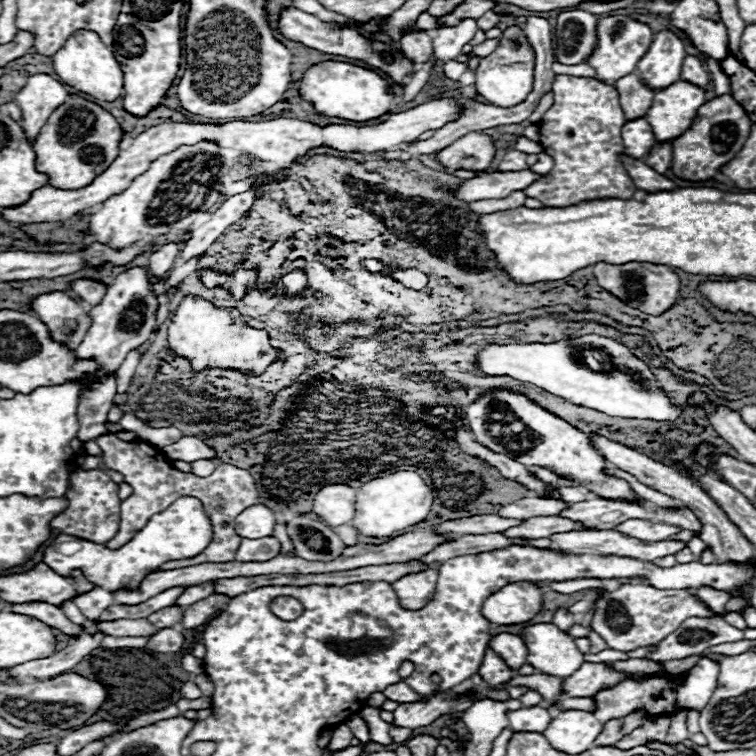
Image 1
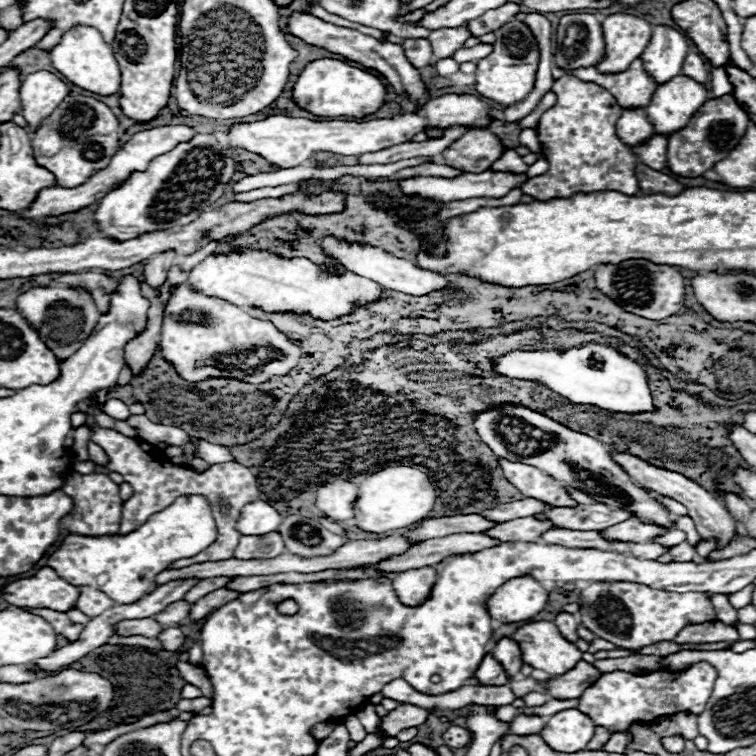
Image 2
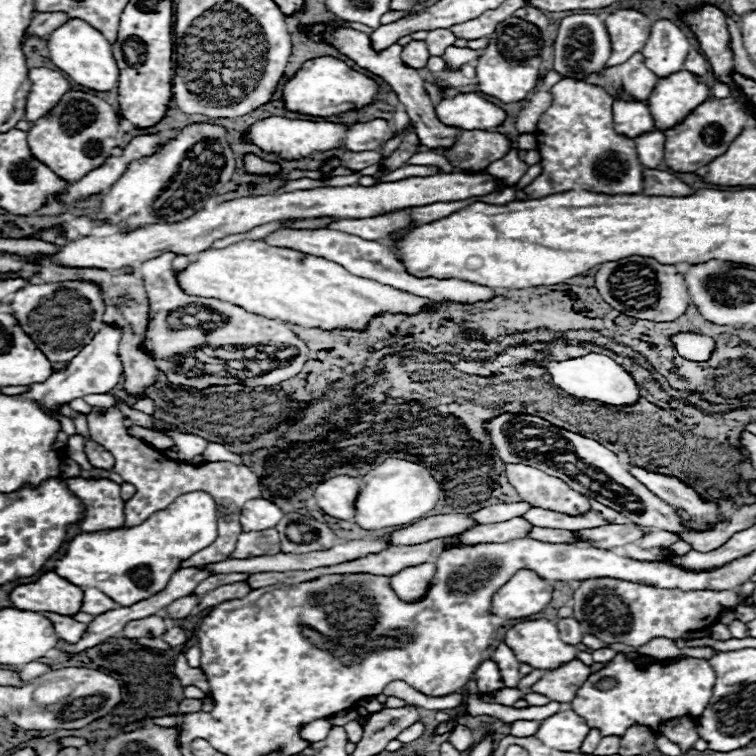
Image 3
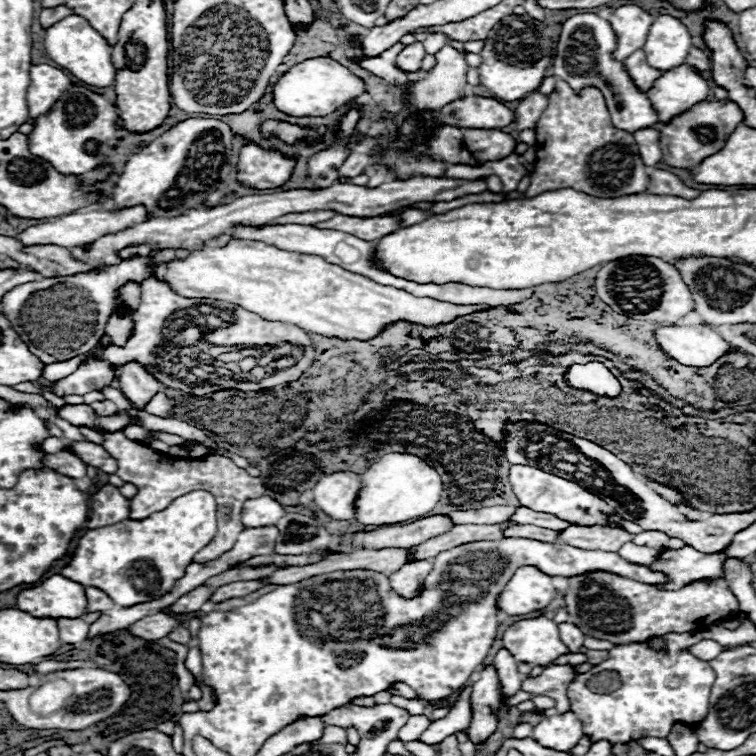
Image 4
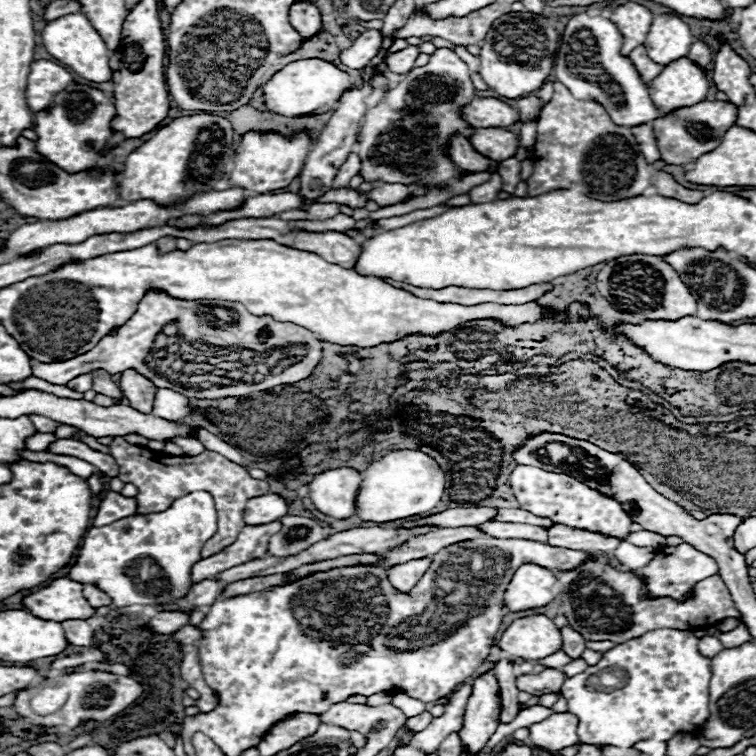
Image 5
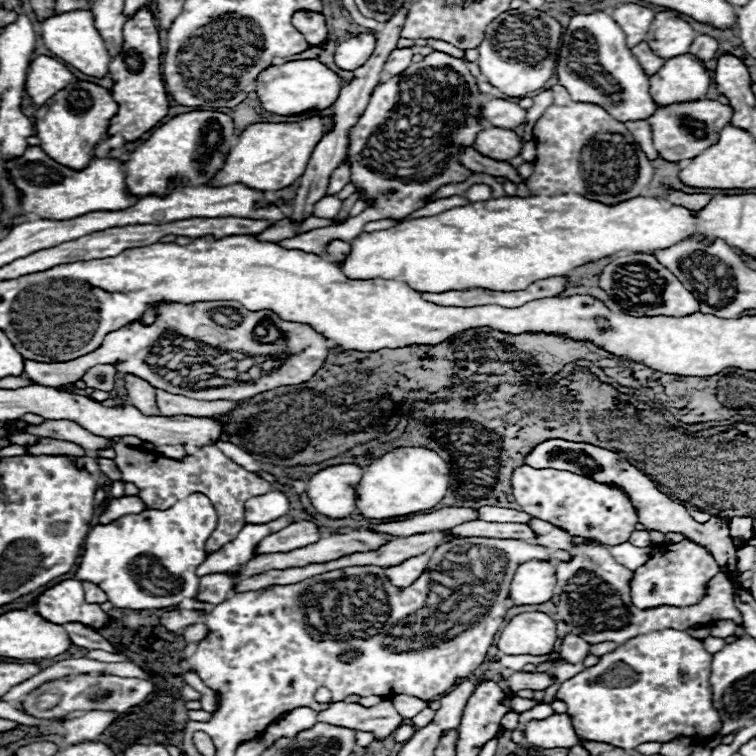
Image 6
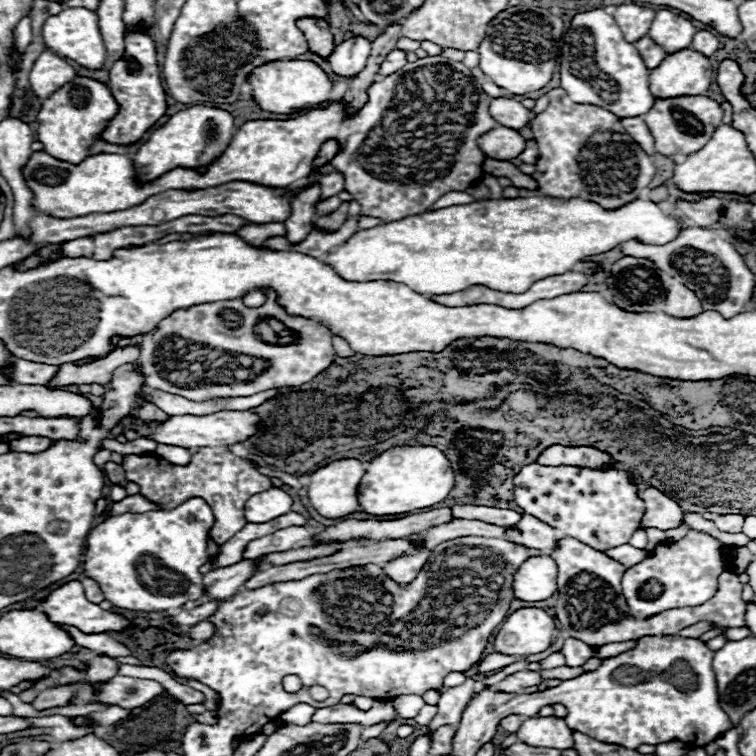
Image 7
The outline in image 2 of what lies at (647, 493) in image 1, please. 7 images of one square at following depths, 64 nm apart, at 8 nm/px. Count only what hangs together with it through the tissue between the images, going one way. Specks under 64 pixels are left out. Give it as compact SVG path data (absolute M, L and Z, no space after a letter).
M658 496L656 498L670 513L677 514L680 516L684 516L688 514L687 509L680 504L679 502L676 502L675 500L672 500L670 498L666 498L663 496Z

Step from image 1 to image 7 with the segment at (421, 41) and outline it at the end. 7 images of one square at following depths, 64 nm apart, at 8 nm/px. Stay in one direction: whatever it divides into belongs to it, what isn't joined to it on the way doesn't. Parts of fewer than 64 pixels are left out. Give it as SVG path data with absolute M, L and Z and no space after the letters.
M394 50L394 52L390 52L388 56L386 56L386 60L382 62L382 66L380 66L380 76L388 76L390 72L398 72L398 68L402 68L402 66L406 66L408 64L408 60L406 60L406 52L404 50Z

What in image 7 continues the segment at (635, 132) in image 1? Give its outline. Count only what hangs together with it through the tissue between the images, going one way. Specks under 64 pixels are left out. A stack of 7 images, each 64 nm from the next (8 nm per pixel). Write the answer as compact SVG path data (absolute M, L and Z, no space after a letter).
M602 8L580 12L572 18L570 28L562 36L560 46L560 86L578 104L602 106L618 118L642 116L654 106L654 96L650 94L648 74L634 44L628 44L618 28L616 20Z

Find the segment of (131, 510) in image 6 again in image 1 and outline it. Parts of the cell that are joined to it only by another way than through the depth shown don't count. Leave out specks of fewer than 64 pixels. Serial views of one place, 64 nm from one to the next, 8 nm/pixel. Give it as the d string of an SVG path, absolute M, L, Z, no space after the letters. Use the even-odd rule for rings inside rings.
M76 468L70 476L72 490L68 492L70 504L66 512L60 512L54 520L50 520L50 528L62 534L70 534L82 540L90 540L96 544L104 544L112 540L118 532L120 524L120 498L118 498L118 484L114 483L108 474L100 468L96 470L82 470ZM90 490L90 494L88 494Z

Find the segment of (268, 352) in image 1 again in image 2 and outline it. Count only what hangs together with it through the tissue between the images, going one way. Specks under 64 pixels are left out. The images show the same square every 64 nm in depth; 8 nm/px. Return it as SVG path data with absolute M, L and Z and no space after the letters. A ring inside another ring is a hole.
M188 286L176 288L170 304L166 306L164 324L162 324L162 352L164 352L166 361L174 366L176 373L188 382L198 382L198 380L214 377L236 377L236 379L251 384L259 384L272 376L286 374L288 370L294 368L294 364L298 362L298 356L300 356L300 348L294 346L270 322L256 320L226 300L196 294ZM186 310L196 312L198 316L204 318L204 322L202 324L182 322L182 312L186 312ZM260 346L271 346L275 351L280 351L280 354L274 356L272 360L264 362L262 368L255 370L253 374L246 374L245 371L237 369L230 370L230 373L222 373L226 369L221 370L220 368L221 362L217 358L219 354L232 355L234 352L252 351ZM200 362L204 366L198 368L196 364L200 364Z

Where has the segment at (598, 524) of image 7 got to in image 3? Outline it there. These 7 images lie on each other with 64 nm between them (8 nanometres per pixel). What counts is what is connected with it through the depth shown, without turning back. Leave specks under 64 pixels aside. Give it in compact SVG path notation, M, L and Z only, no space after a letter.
M506 464L506 478L516 488L520 498L536 508L566 512L572 516L590 508L586 496L538 468L526 464Z

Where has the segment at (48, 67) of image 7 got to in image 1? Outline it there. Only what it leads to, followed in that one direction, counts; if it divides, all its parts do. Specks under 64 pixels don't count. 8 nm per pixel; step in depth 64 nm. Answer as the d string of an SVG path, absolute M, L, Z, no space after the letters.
M34 74L14 100L22 110L22 120L18 124L26 130L26 138L34 142L48 116L68 100L68 92L56 78L48 74Z

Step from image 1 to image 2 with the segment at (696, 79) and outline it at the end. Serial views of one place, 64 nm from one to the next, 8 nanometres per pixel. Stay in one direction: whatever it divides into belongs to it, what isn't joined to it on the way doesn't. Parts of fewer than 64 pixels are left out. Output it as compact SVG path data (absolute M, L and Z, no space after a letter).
M690 52L684 60L684 66L682 66L682 74L684 76L690 76L692 80L698 80L700 84L706 84L708 80L708 70L706 70L706 62L700 54L694 54Z

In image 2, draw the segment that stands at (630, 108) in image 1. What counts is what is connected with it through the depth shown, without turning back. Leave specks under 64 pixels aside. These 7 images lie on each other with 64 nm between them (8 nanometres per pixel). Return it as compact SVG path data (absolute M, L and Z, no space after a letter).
M640 58L634 60L626 72L620 72L614 76L600 74L594 66L576 68L576 70L562 70L562 68L554 66L552 74L554 74L554 78L560 78L564 74L574 74L580 80L590 80L590 82L602 84L610 94L614 94L614 98L618 100L618 104L622 108L646 108L650 104L650 98L656 88L654 80L650 80L646 70L642 68Z

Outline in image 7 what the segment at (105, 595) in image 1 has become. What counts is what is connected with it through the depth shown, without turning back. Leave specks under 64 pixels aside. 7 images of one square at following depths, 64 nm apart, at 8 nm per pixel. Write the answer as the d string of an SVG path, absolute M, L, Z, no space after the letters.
M84 578L82 580L82 586L84 586L84 592L86 592L86 598L94 604L100 604L104 600L104 594L100 592L100 586L98 582L94 582L92 578Z

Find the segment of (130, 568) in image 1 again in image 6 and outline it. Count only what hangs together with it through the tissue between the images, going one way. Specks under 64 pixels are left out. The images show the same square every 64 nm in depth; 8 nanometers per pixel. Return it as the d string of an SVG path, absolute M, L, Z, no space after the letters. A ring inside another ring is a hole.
M190 494L178 504L174 504L168 510L146 510L140 514L130 514L122 516L120 520L114 520L106 526L94 526L86 540L84 540L84 554L80 558L80 566L74 574L76 580L80 582L92 582L98 584L108 594L108 600L116 608L130 608L130 610L144 610L144 608L166 608L166 606L176 606L184 598L194 598L198 590L200 578L196 576L196 566L204 562L208 554L205 551L205 543L217 525L217 514L208 496L204 494ZM154 556L154 558L152 558ZM134 558L150 560L148 566L142 568L142 574L146 576L146 584L142 588L136 584L136 578L130 572L130 564ZM152 566L158 566L158 572L152 572ZM154 586L154 588L150 588Z

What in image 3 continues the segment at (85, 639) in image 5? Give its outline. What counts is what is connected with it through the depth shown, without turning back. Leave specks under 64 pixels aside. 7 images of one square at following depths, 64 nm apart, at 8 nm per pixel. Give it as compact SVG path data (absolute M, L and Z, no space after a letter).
M44 612L44 616L54 624L58 636L70 644L78 642L86 630L86 624L82 622L74 622L70 616L62 616L62 614L54 614L54 612Z

